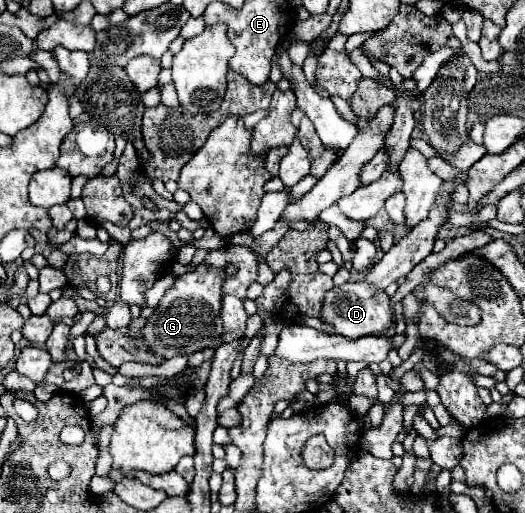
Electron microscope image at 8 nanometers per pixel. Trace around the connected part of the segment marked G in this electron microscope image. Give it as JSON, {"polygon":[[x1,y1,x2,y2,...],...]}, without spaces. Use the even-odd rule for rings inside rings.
{"polygon":[[205,264,197,266,195,272,183,274,177,278,173,288,169,288,155,308,153,316,147,320,141,338,149,344,151,352,161,354,165,358,173,358,177,354,193,354,205,348,221,346,223,324,219,318,221,312,221,286,223,286,223,270,207,268]]}

